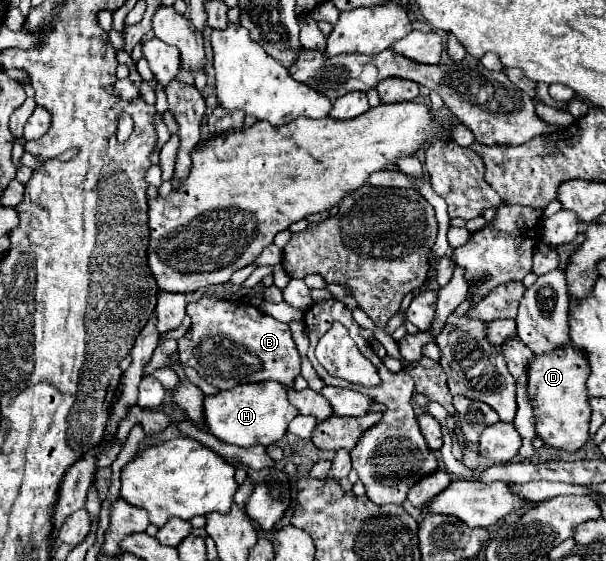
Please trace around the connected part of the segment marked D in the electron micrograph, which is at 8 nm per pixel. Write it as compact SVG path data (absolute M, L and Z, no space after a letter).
M572 341L550 353L534 355L528 363L528 399L534 409L536 433L552 447L576 451L588 439L588 417L590 403L584 381L588 379L590 365L582 349L576 349Z

